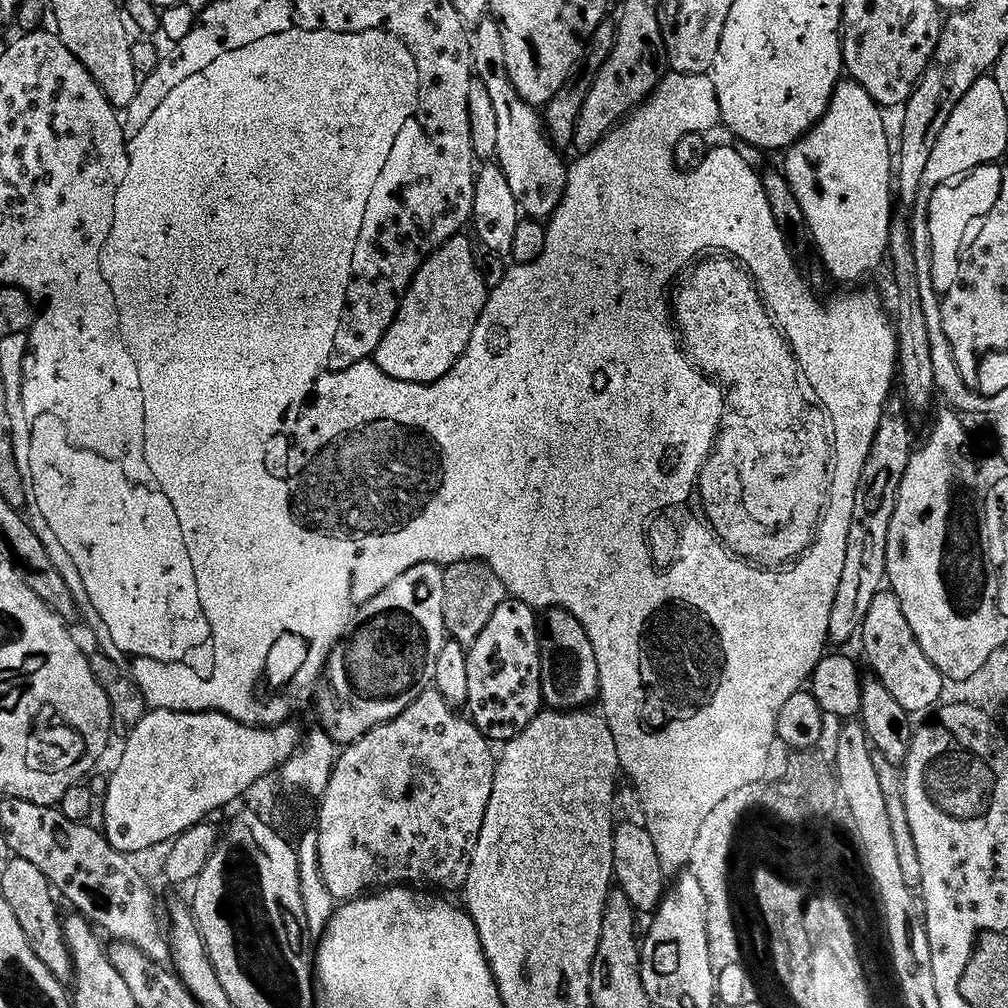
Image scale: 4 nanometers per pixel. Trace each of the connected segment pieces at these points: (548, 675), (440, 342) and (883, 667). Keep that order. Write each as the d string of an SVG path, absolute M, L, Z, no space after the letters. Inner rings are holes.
M564 608L547 609L539 617L540 625L540 681L544 703L549 709L557 712L575 712L589 707L591 700L595 701L600 695L600 675L598 662L594 654L594 646L578 618Z
M464 234L453 236L437 252L432 253L420 265L408 293L400 301L400 312L382 338L374 357L376 365L390 378L411 384L435 384L452 371L468 348L470 338L476 335L476 326L484 313L484 303L488 300L490 288L484 285L484 276L476 265L473 241L468 241L466 237Z
M882 590L874 598L862 629L863 640L864 652L876 671L873 672L875 677L886 686L886 690L890 690L890 698L894 698L894 702L898 702L898 706L905 708L909 714L931 713L945 699L946 678L936 669L934 662L926 658L922 646L918 646L918 638L914 638L914 630L910 630L906 614L902 614L902 602L898 602L890 590Z

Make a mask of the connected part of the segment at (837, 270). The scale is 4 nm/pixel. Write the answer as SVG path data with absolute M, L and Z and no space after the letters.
M851 78L841 79L835 94L832 95L832 101L824 117L820 119L816 127L807 136L796 141L791 148L787 149L788 161L782 165L782 171L787 176L794 194L798 198L798 206L802 206L804 224L806 228L812 231L812 240L816 243L817 250L820 251L821 262L828 267L828 272L834 279L841 280L844 284L852 284L848 286L859 285L856 283L859 280L866 279L871 272L873 274L879 273L888 254L888 243L890 242L892 217L894 215L894 207L892 208L892 196L894 200L894 148L888 145L888 128L884 125L883 114L885 115L881 105L877 104L874 98L870 98L870 94L866 94L866 90L861 84L856 83Z

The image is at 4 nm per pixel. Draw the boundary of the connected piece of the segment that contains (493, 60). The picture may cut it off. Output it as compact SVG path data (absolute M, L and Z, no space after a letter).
M485 18L475 28L470 40L474 76L482 82L482 86L486 86L486 94L490 94L490 102L494 102L494 114L498 117L498 150L495 159L506 174L506 182L510 182L510 190L520 204L521 213L528 218L551 218L564 201L569 165L564 165L563 158L556 153L557 145L549 137L543 115L533 105L527 104L510 82L510 74L506 70L506 46L502 46L499 20Z

